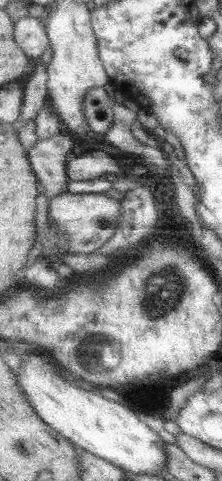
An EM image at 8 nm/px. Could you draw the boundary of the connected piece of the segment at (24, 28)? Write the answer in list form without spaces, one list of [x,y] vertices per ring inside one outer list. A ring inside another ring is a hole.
[[[24,17],[17,22],[17,43],[34,59],[40,59],[45,51],[52,47],[47,26],[41,23],[41,17]]]

